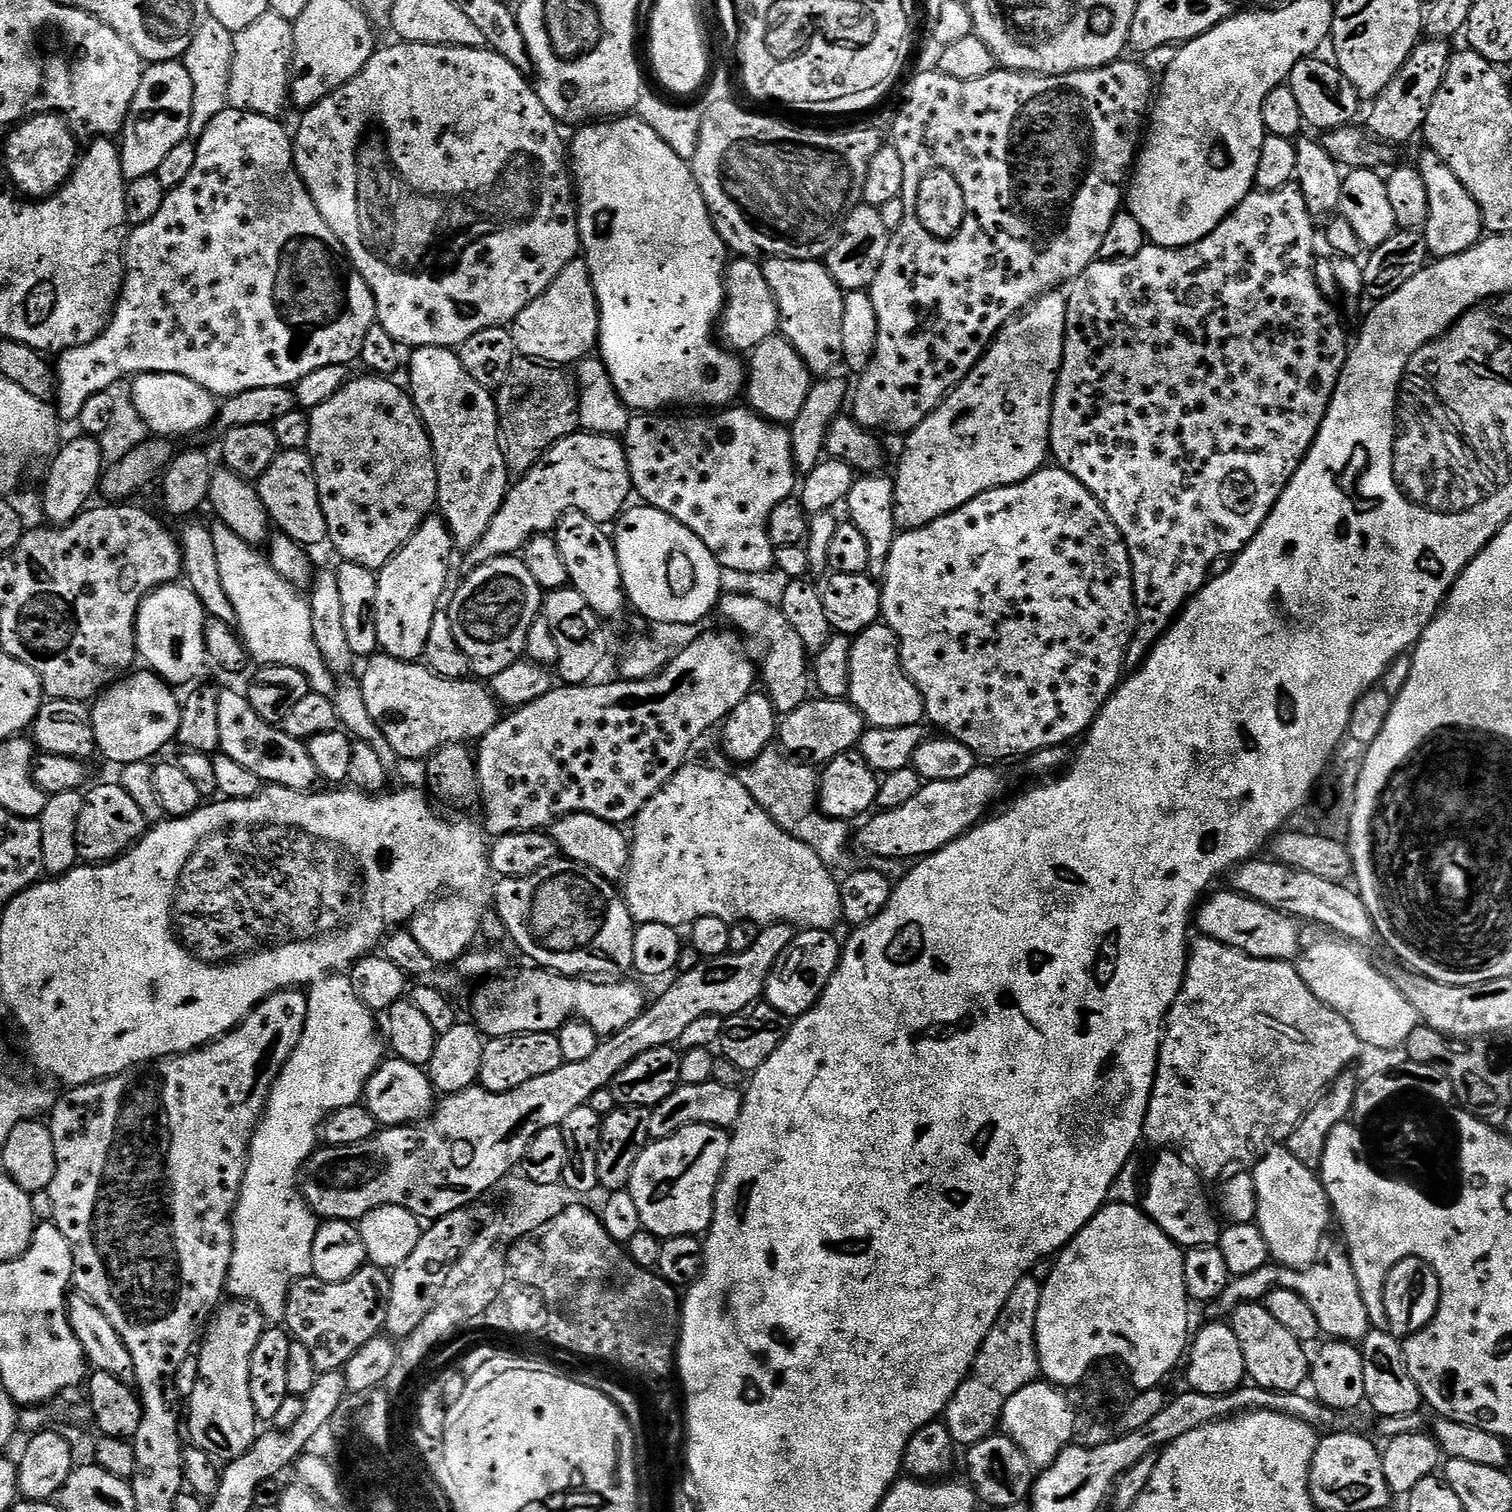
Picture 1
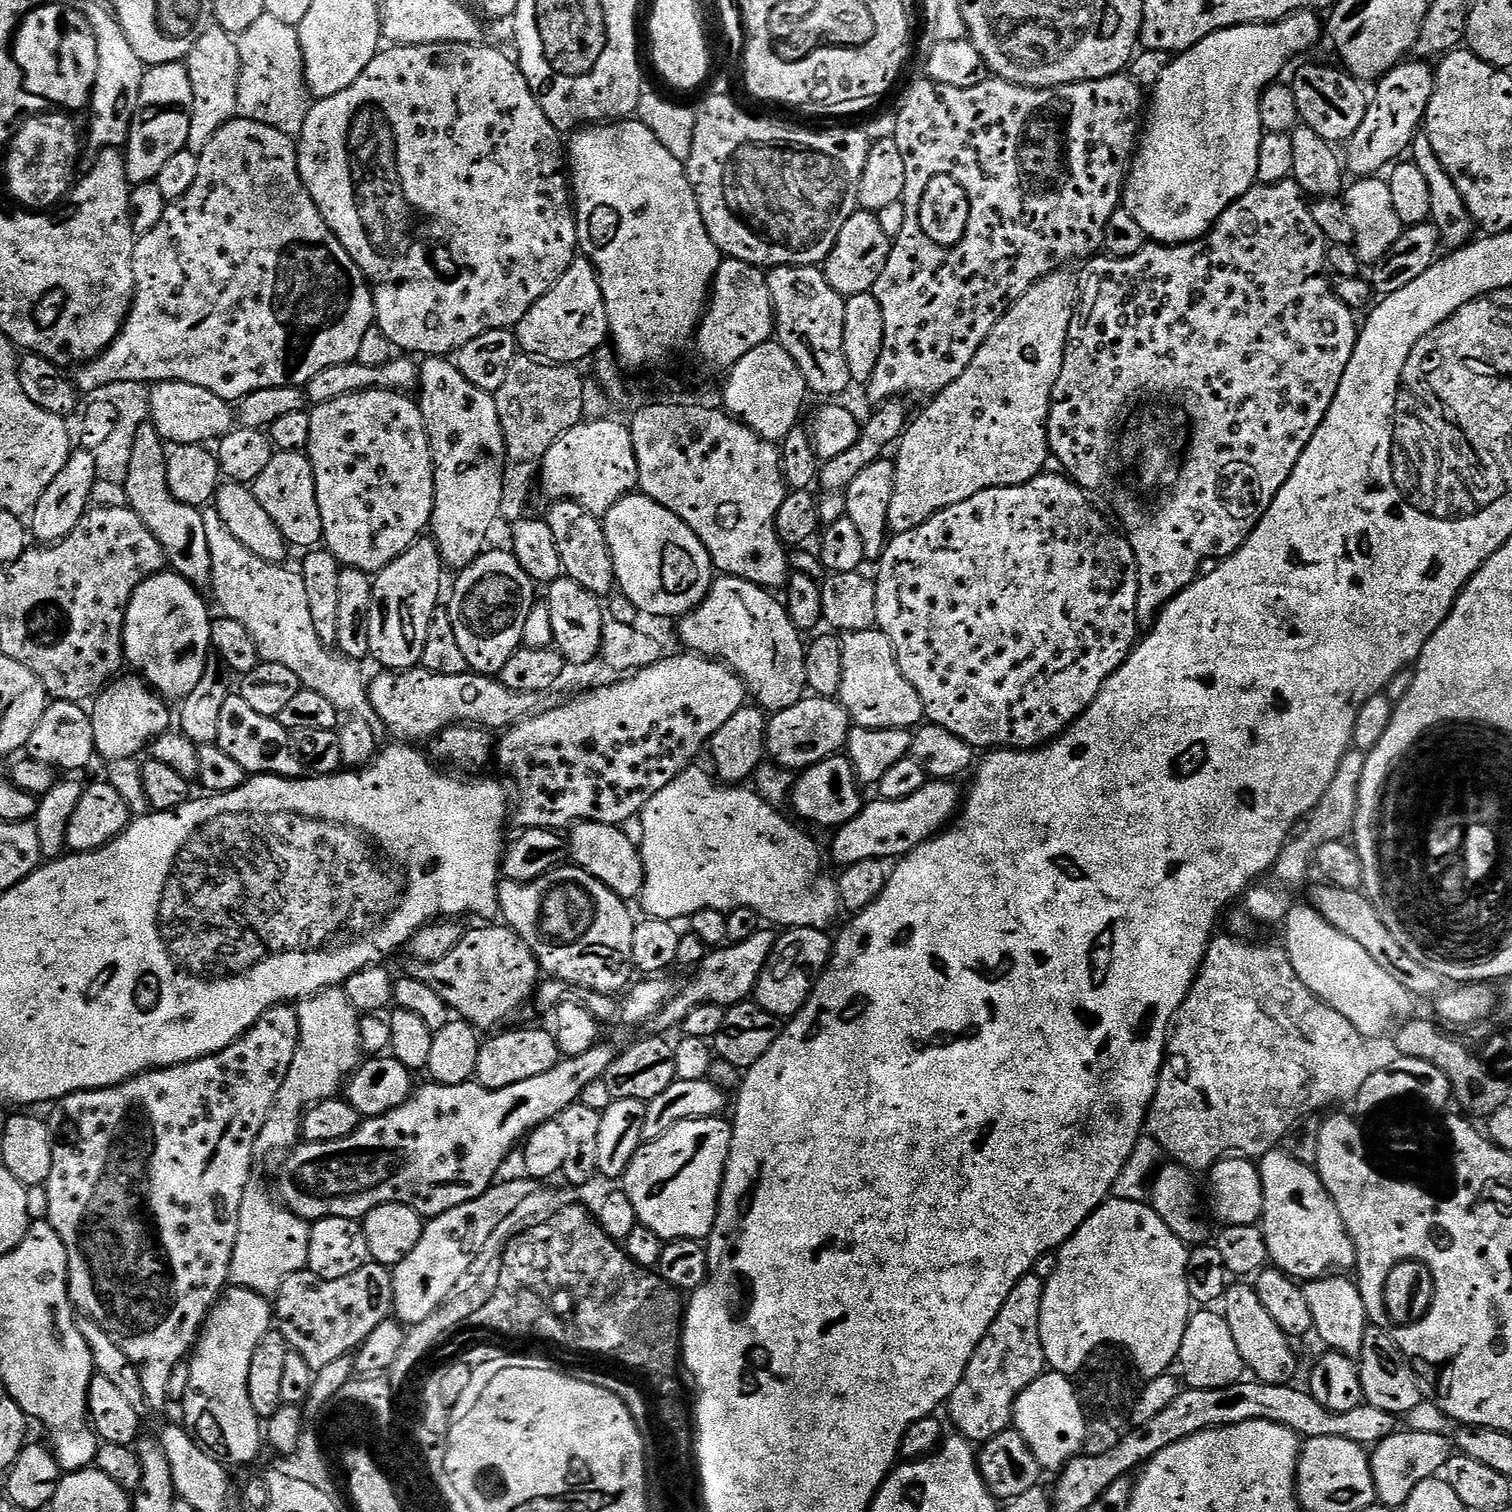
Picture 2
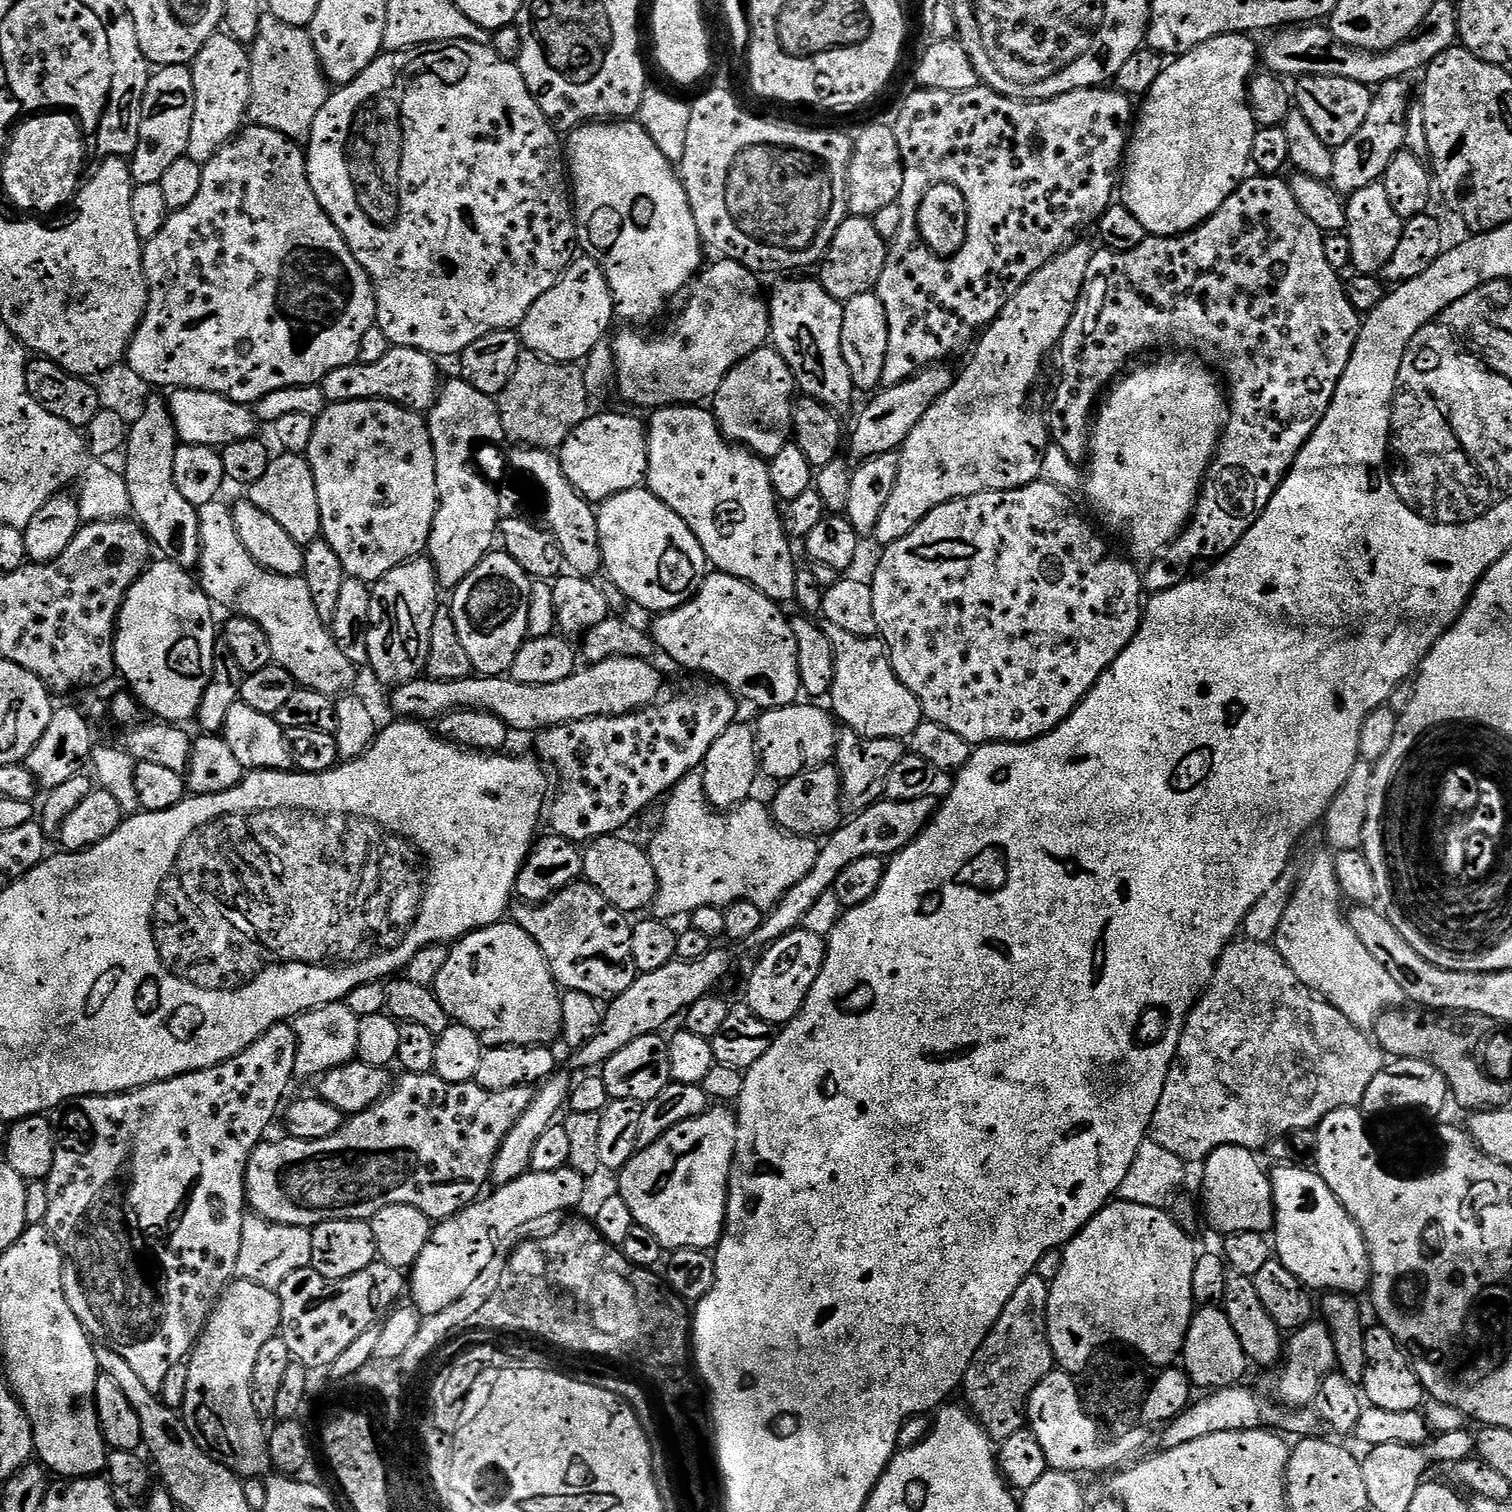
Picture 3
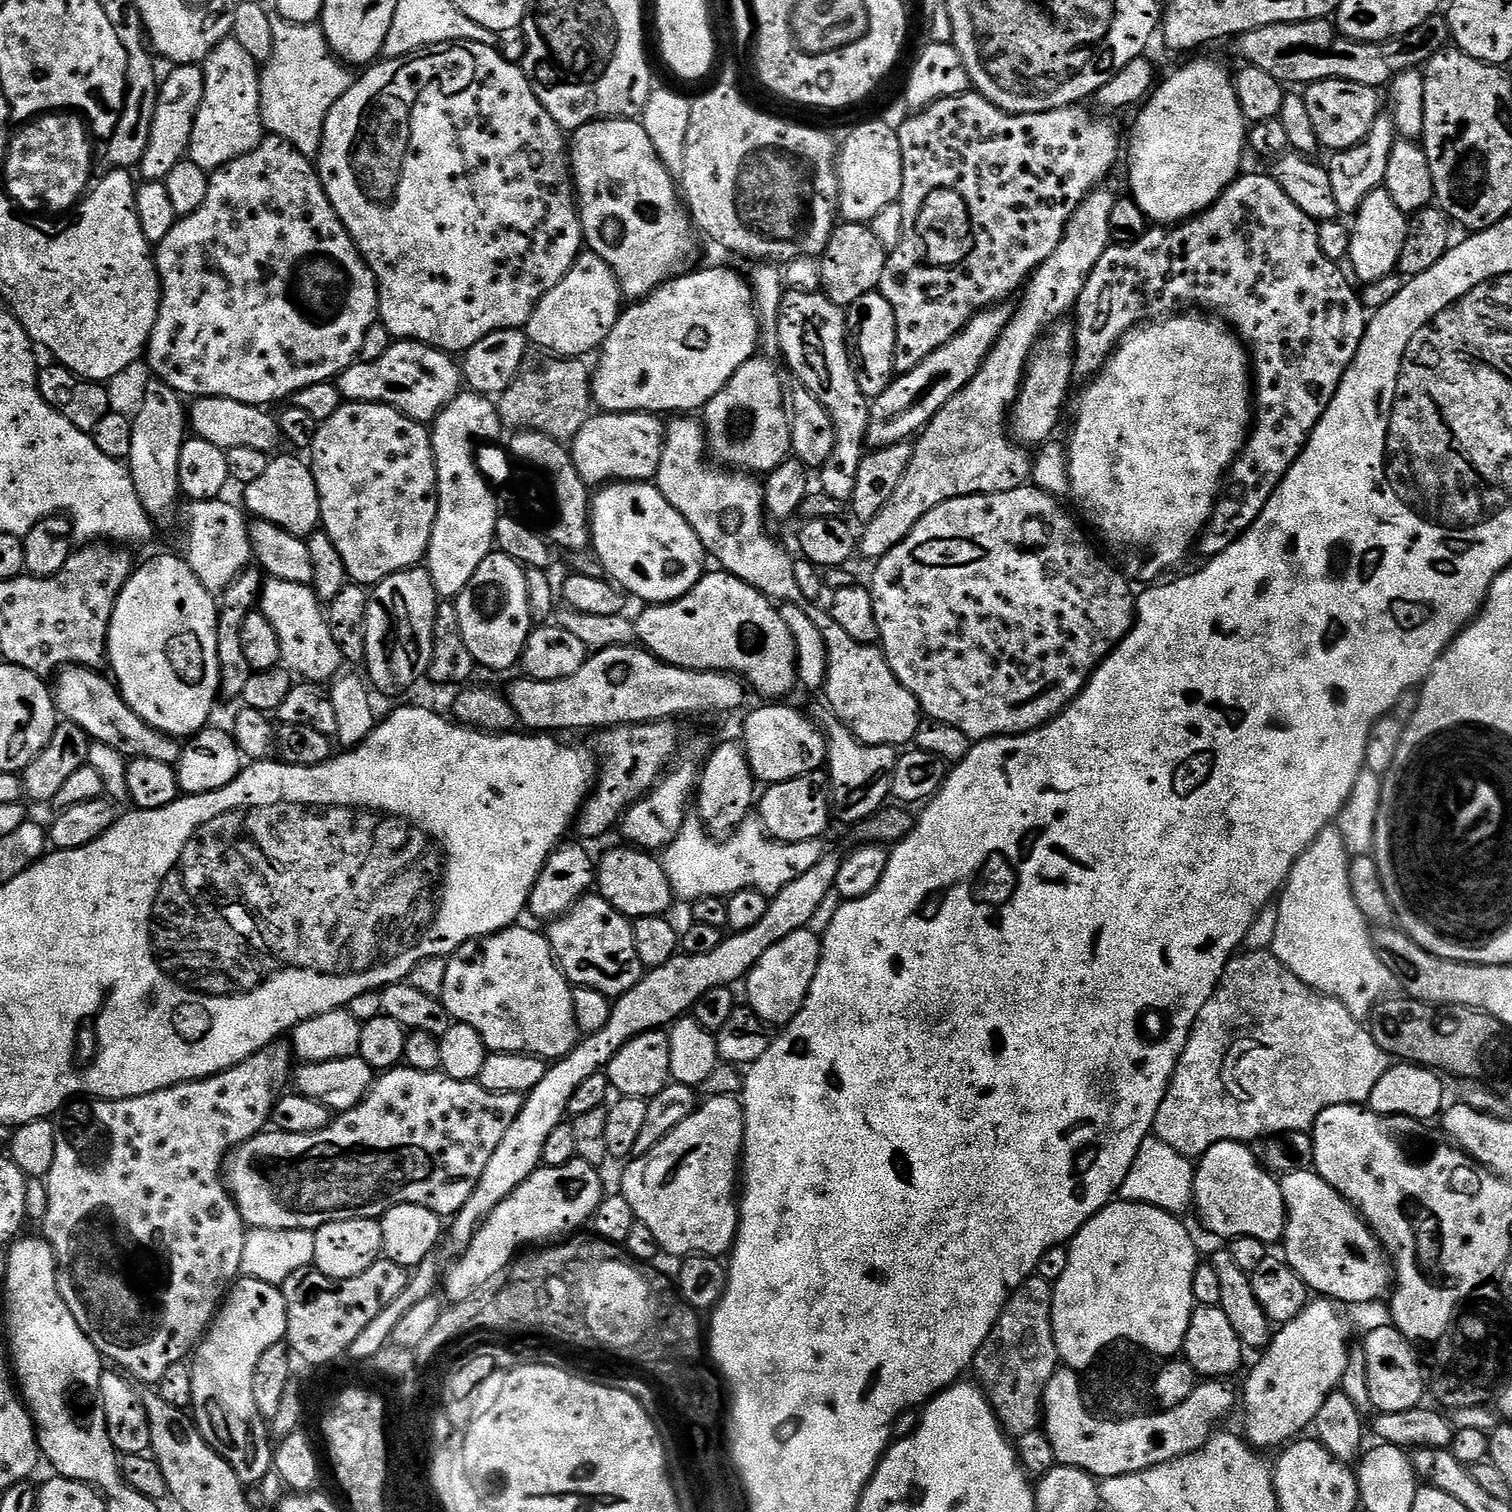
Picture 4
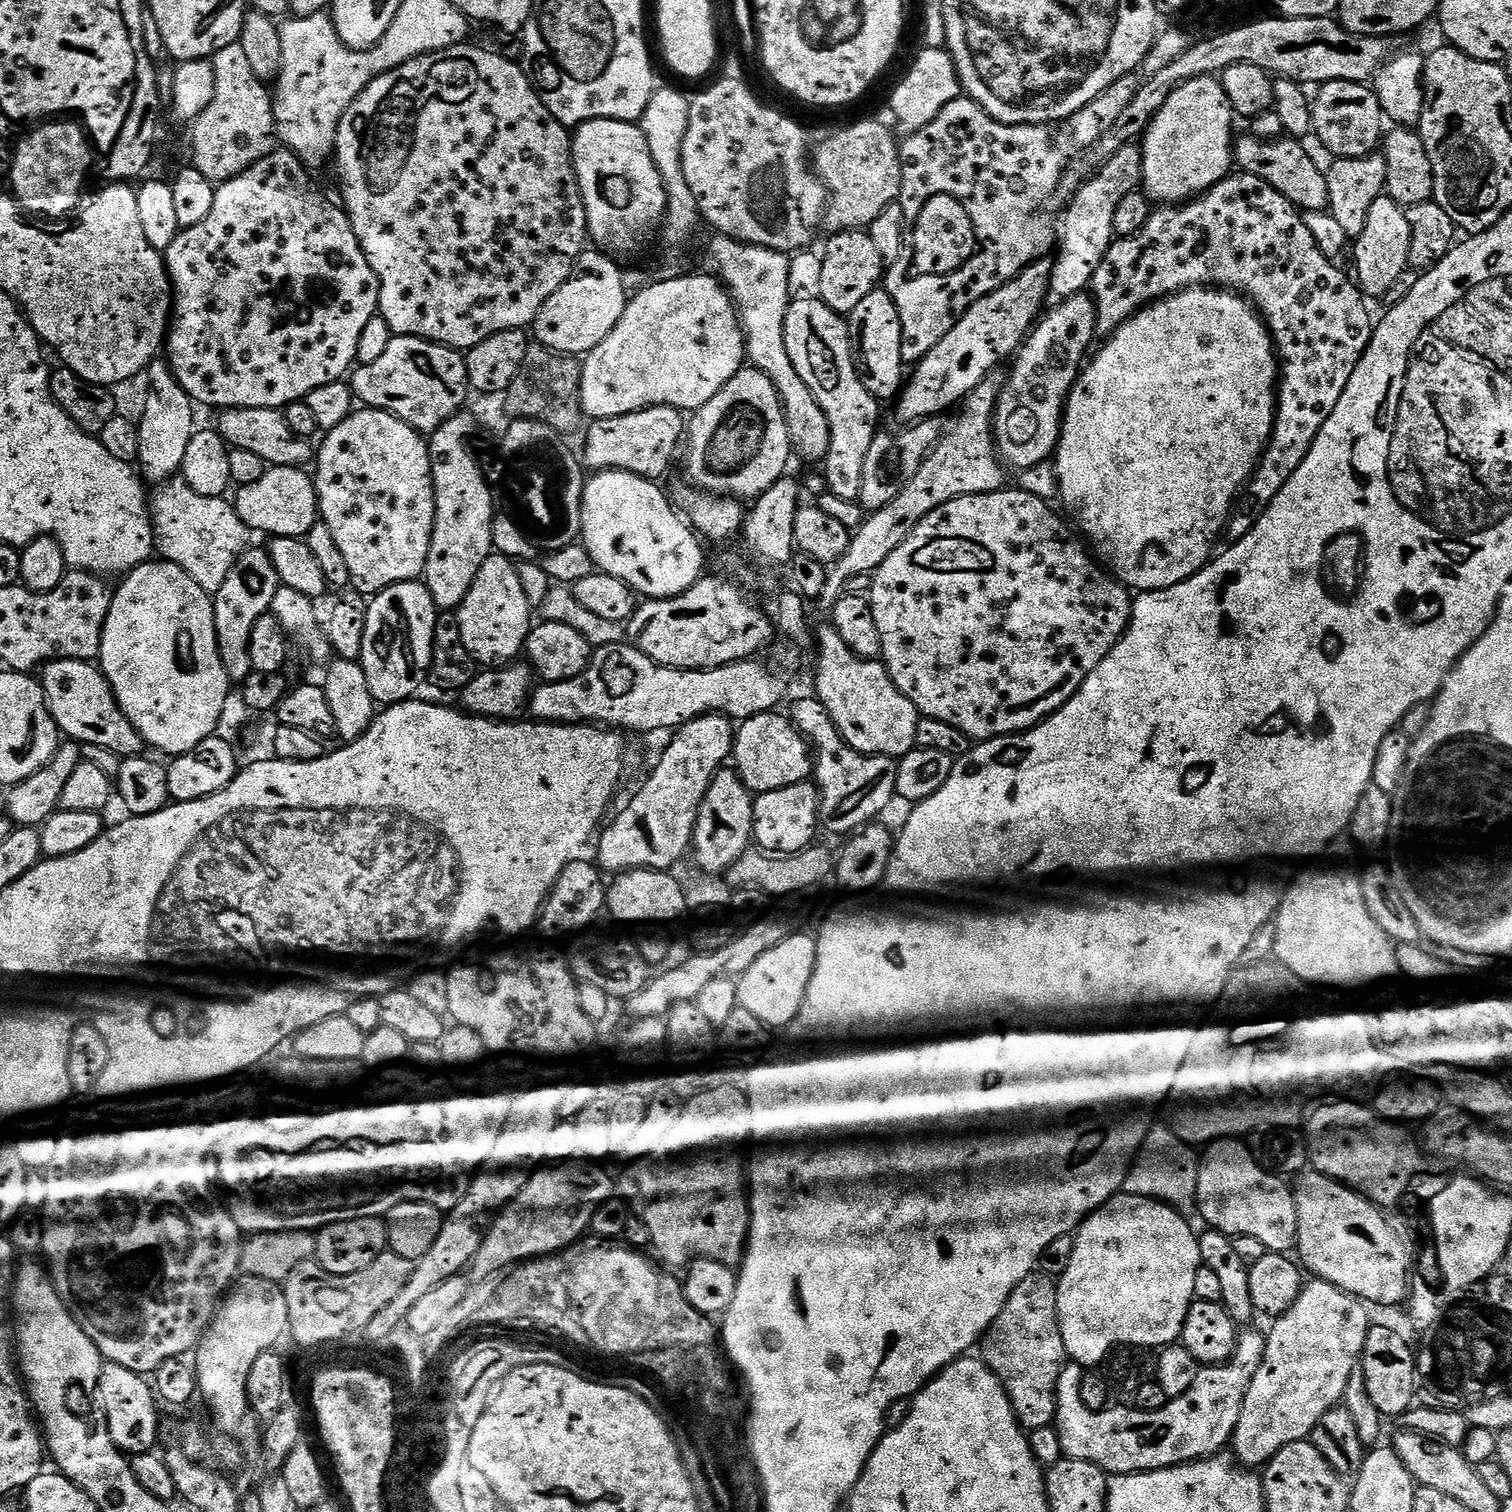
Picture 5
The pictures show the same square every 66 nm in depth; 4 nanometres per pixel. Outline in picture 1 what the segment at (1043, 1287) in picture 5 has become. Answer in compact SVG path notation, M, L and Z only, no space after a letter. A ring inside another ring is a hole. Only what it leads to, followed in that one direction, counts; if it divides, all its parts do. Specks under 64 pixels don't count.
M1031 1274L1023 1276L1018 1286L1014 1286L1010 1298L1006 1298L1006 1306L1002 1306L998 1322L990 1326L990 1334L986 1334L967 1378L962 1386L958 1386L954 1398L950 1398L944 1410L942 1421L955 1445L967 1446L993 1435L997 1431L1006 1402L1010 1402L1010 1398L1018 1394L1022 1386L1037 1383L1041 1370L1036 1327L1041 1302L1041 1281L1035 1280Z

